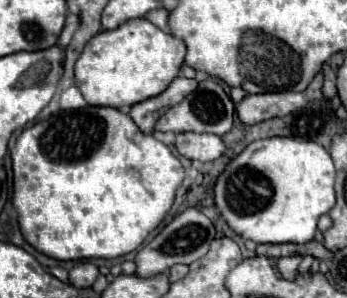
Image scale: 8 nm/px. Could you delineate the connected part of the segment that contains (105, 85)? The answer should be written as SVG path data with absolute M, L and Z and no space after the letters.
M130 19L118 29L102 31L86 43L76 61L76 85L88 105L128 109L144 99L160 95L184 65L186 43L164 33L148 19Z

